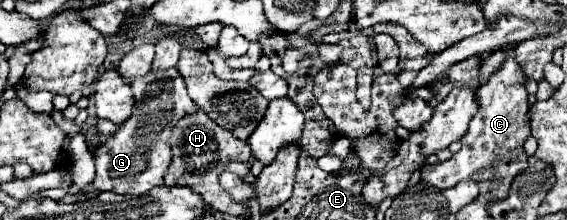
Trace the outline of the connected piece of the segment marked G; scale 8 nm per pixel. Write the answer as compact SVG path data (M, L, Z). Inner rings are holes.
M176 68L170 70L150 70L142 78L134 78L130 84L134 94L134 110L126 122L118 126L114 134L102 136L98 150L94 150L96 164L96 190L110 190L116 194L140 196L154 186L164 184L164 174L170 168L170 134L180 118L186 114L196 114L200 108L188 96L184 78Z

